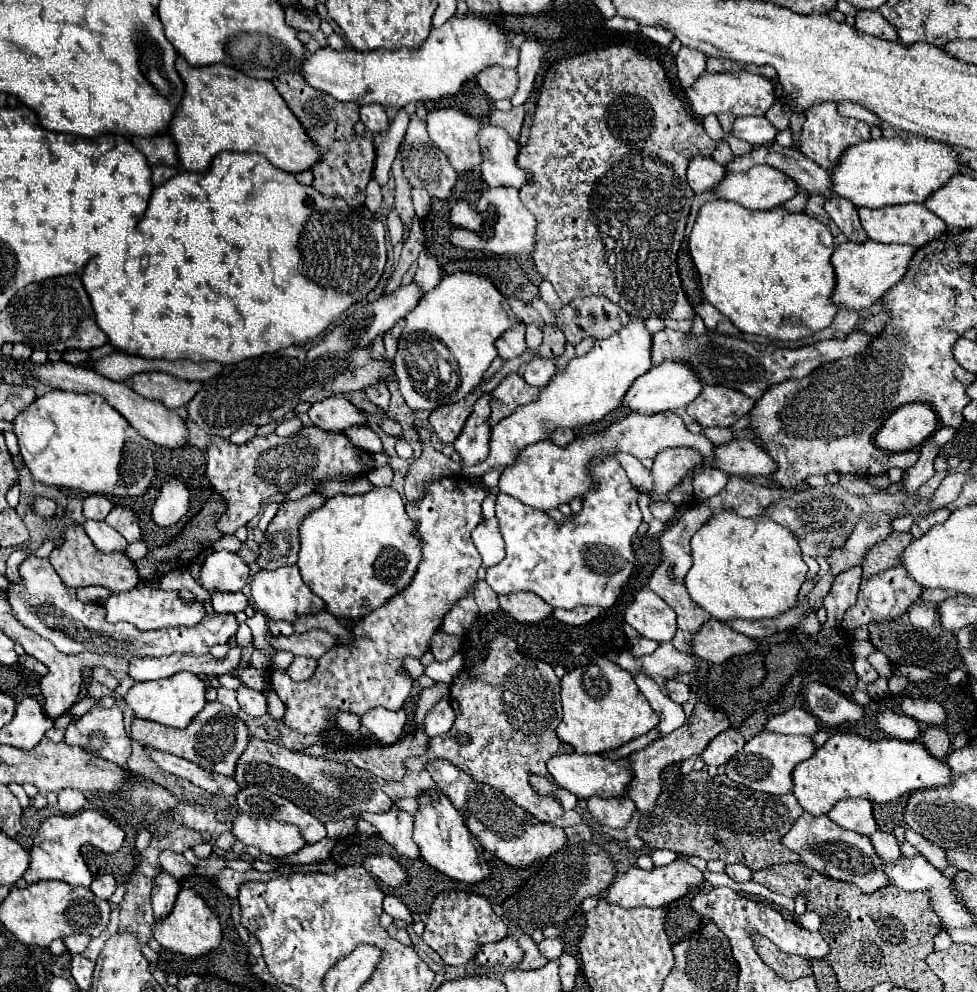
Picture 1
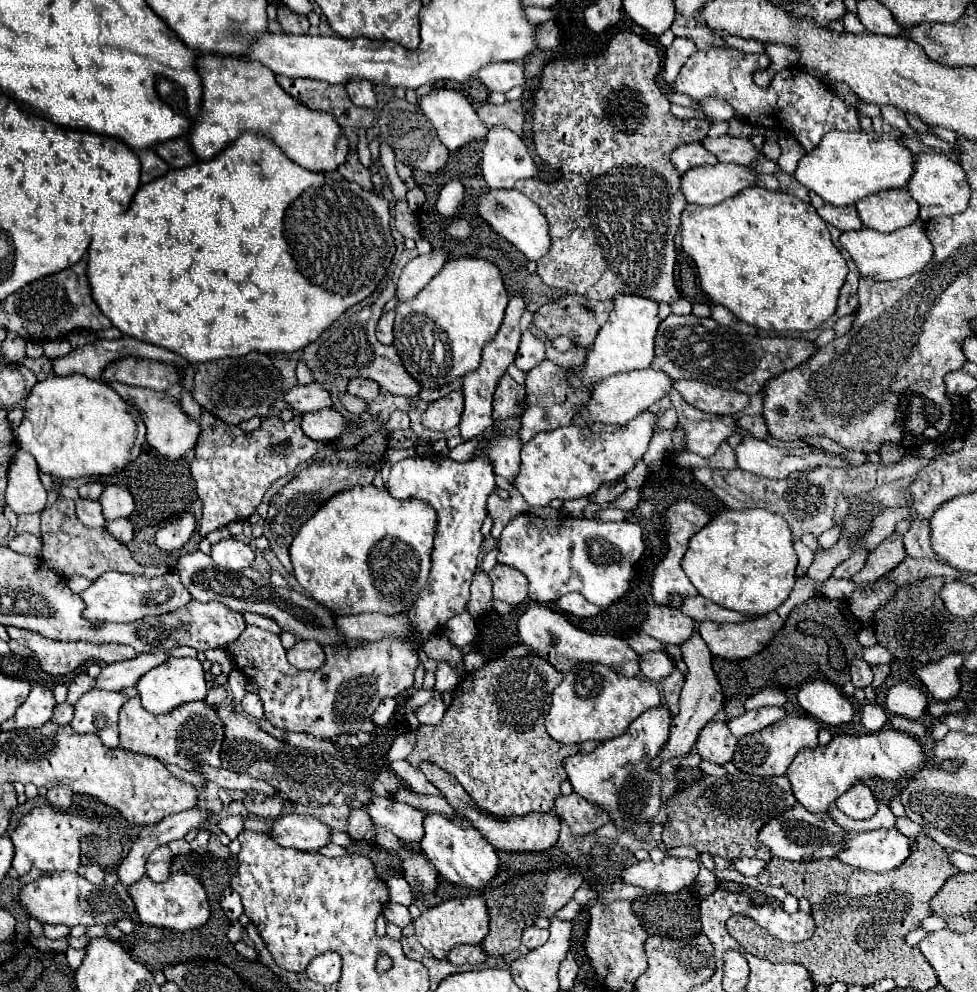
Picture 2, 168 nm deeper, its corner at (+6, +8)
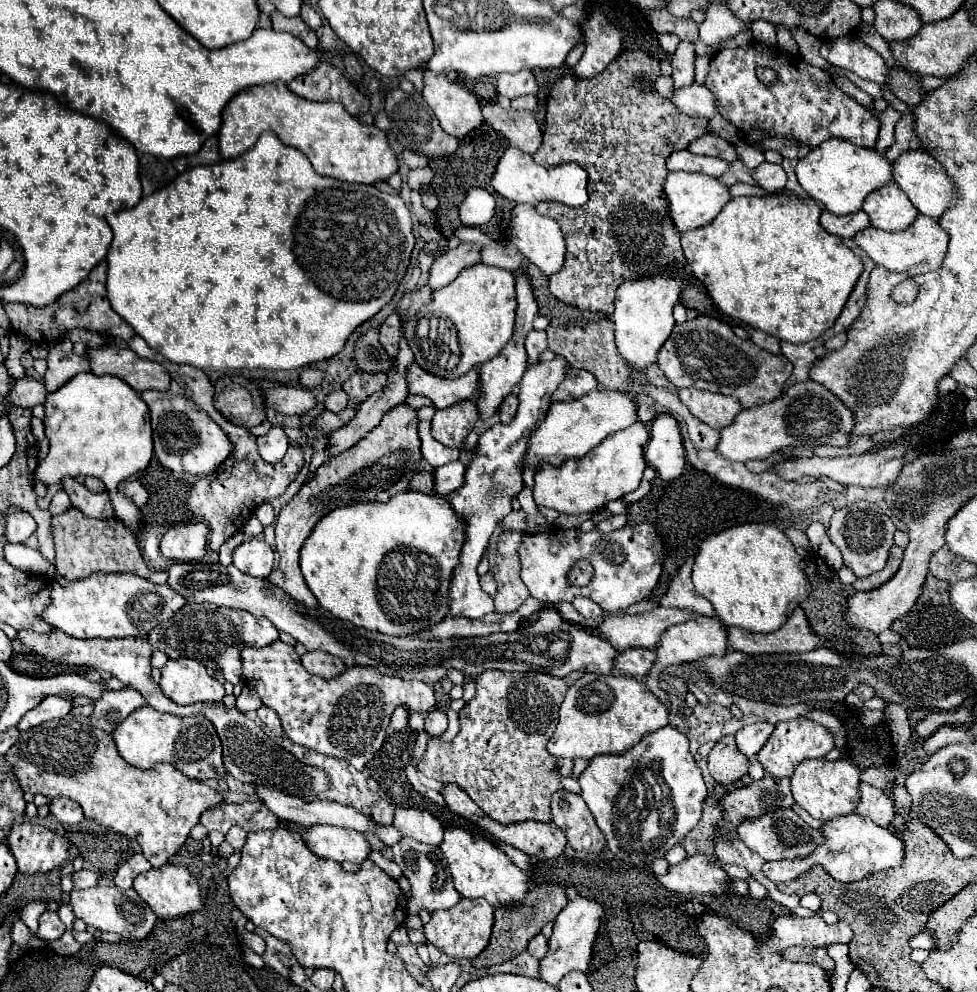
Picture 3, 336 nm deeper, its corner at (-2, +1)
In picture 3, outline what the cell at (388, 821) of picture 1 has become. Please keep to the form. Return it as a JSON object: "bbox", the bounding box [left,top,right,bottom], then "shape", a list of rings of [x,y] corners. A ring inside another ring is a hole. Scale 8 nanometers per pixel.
{"bbox":[394,808,444,846],"shape":[[[398,808],[394,814],[394,826],[406,838],[414,838],[424,844],[438,846],[444,836],[442,824],[430,812],[418,808]]]}

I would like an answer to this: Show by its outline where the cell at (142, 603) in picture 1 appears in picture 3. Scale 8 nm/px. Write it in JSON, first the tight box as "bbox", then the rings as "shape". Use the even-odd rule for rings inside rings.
{"bbox":[42,574,186,640],"shape":[[[92,574],[76,582],[54,576],[50,598],[52,606],[44,610],[42,618],[80,640],[146,636],[148,630],[156,626],[156,620],[170,618],[186,604],[184,596],[176,594],[168,584],[158,586],[136,574]]]}

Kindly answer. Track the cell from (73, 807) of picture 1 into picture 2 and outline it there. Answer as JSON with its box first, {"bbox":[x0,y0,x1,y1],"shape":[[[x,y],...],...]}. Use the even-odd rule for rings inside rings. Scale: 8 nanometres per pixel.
{"bbox":[46,787,72,809],"shape":[[[54,787],[48,789],[46,799],[50,801],[50,805],[58,809],[68,809],[72,805],[72,791],[68,791],[68,787]]]}

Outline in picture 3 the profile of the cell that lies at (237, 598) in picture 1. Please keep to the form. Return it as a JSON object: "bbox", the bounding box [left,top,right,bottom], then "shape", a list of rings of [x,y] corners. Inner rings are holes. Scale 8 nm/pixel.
{"bbox":[168,562,620,684],"shape":[[[182,562],[168,570],[168,584],[180,592],[186,602],[210,602],[216,606],[246,610],[252,616],[268,618],[280,632],[290,634],[296,642],[304,644],[306,650],[324,650],[332,656],[342,658],[346,666],[374,666],[382,674],[394,674],[400,678],[416,678],[426,684],[436,684],[446,676],[448,668],[456,668],[476,678],[478,674],[498,668],[514,672],[544,672],[556,678],[564,678],[574,670],[612,674],[616,654],[620,654],[608,640],[588,634],[576,628],[576,624],[560,618],[554,608],[542,608],[538,620],[524,630],[490,634],[476,638],[448,638],[448,640],[418,640],[418,638],[396,638],[380,632],[370,632],[340,618],[332,618],[324,608],[308,608],[302,602],[294,602],[284,590],[268,582],[266,578],[248,576],[234,566],[208,564],[208,562]]]}

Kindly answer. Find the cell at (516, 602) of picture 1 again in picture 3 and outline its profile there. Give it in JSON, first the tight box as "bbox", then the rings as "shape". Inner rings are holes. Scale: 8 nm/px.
{"bbox":[492,532,528,614],"shape":[[[504,532],[498,542],[496,566],[492,570],[492,576],[498,584],[494,608],[500,614],[516,612],[528,598],[528,588],[520,578],[520,560],[518,560],[520,536],[522,536],[520,532]]]}

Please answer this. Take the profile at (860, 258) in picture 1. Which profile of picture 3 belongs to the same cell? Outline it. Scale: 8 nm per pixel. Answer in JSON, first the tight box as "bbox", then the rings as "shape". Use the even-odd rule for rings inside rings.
{"bbox":[854,214,948,276],"shape":[[[918,214],[916,222],[904,232],[884,232],[878,228],[866,228],[854,236],[854,242],[874,260],[876,266],[884,266],[892,272],[906,272],[908,276],[938,270],[948,250],[948,234],[940,230],[934,218],[926,218],[922,214]]]}

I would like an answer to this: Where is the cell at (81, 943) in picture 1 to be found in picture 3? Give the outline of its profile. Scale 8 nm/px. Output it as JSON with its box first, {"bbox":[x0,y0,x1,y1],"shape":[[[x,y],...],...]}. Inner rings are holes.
{"bbox":[38,912,64,940],"shape":[[[44,912],[40,916],[40,928],[38,928],[38,936],[42,940],[58,940],[62,934],[64,934],[64,924],[60,922],[58,914],[56,912]]]}

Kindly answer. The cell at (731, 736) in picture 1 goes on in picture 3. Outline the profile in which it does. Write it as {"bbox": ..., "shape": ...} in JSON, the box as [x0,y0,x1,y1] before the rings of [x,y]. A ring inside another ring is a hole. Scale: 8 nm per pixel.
{"bbox":[708,736,750,784],"shape":[[[724,736],[708,754],[708,770],[720,784],[738,782],[750,768],[750,760],[740,754],[734,736]]]}

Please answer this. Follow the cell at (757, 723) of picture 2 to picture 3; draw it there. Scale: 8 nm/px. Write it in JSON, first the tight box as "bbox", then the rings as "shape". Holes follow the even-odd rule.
{"bbox":[736,722,774,758],"shape":[[[754,722],[754,724],[748,724],[742,730],[738,730],[736,744],[738,744],[740,752],[744,752],[748,758],[756,756],[760,752],[760,748],[766,744],[772,730],[774,730],[774,724],[770,724],[770,722]]]}

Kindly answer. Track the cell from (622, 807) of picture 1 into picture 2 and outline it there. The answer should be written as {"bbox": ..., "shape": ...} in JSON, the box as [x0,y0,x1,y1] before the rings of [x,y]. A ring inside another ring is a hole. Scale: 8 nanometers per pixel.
{"bbox":[554,795,610,837],"shape":[[[558,795],[554,803],[554,813],[568,823],[574,837],[582,837],[588,833],[594,833],[602,825],[606,825],[610,819],[600,811],[600,807],[592,807],[590,803],[584,803],[580,795]]]}

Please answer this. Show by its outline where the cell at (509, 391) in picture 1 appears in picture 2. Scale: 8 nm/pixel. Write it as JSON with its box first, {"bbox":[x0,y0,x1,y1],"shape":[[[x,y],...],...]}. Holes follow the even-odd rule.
{"bbox":[494,373,526,419],"shape":[[[508,373],[500,379],[494,393],[494,419],[506,419],[508,415],[522,415],[526,391]]]}

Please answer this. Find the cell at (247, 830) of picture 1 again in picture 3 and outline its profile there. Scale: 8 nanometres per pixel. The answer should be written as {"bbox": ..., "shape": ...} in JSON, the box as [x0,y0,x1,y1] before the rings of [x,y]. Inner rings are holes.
{"bbox":[302,824,370,864],"shape":[[[320,824],[320,826],[310,826],[302,832],[304,844],[320,858],[334,860],[334,862],[356,862],[360,864],[362,860],[368,858],[370,844],[364,840],[364,836],[356,830],[340,828],[340,826],[330,826],[330,824]]]}

